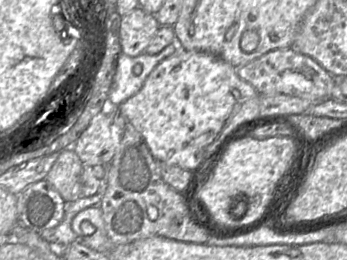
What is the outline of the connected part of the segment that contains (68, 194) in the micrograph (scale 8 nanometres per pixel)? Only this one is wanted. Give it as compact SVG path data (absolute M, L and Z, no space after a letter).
M73 148L62 150L46 176L46 180L61 195L65 202L77 200L80 196L80 177L84 169Z

